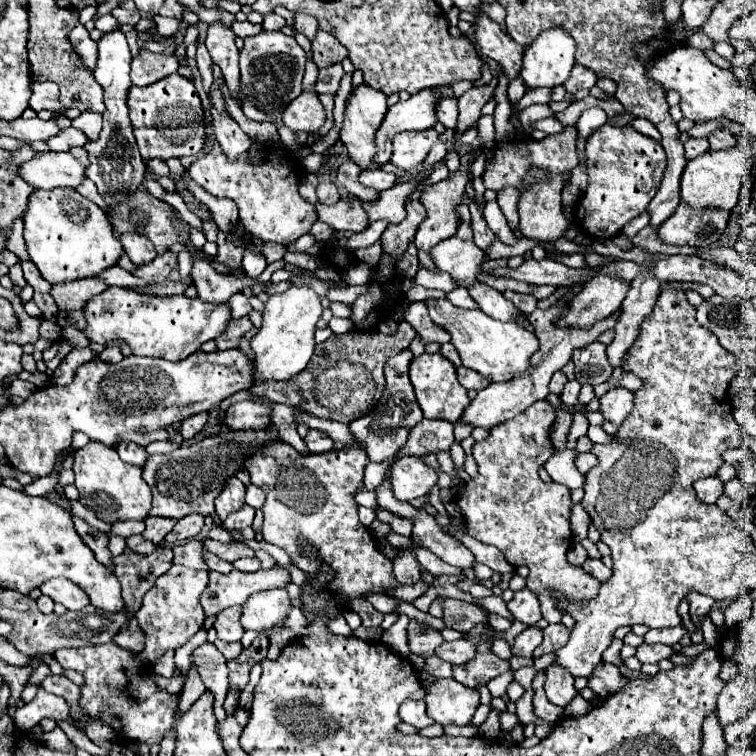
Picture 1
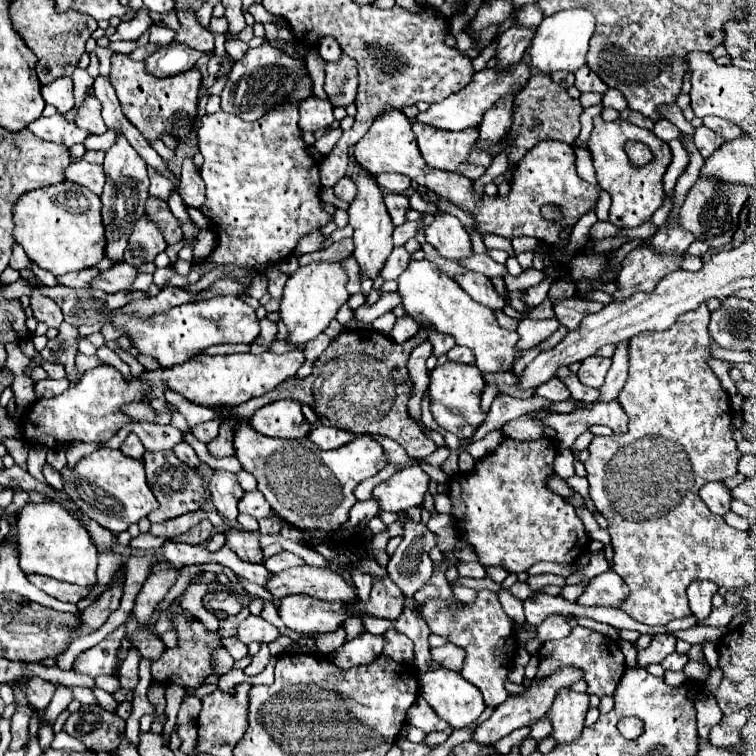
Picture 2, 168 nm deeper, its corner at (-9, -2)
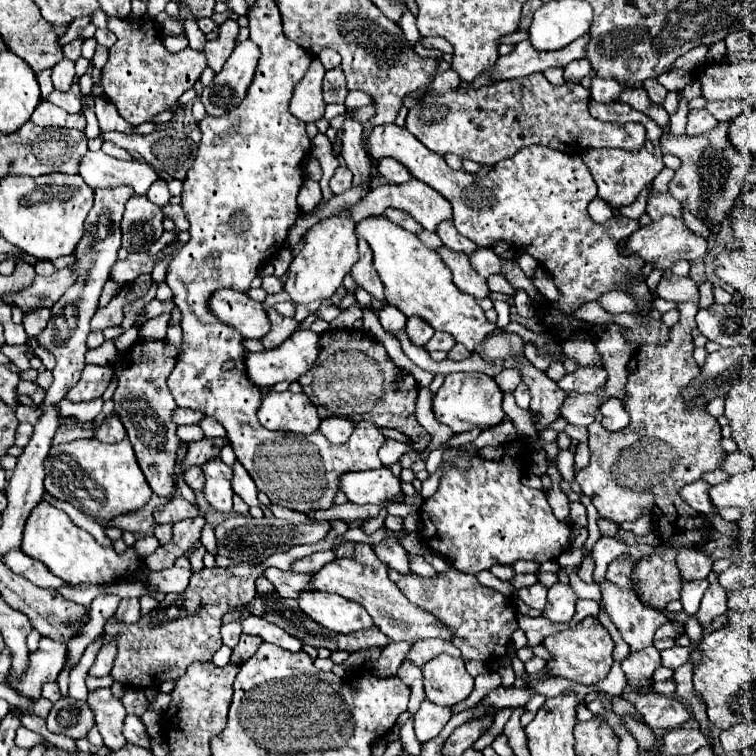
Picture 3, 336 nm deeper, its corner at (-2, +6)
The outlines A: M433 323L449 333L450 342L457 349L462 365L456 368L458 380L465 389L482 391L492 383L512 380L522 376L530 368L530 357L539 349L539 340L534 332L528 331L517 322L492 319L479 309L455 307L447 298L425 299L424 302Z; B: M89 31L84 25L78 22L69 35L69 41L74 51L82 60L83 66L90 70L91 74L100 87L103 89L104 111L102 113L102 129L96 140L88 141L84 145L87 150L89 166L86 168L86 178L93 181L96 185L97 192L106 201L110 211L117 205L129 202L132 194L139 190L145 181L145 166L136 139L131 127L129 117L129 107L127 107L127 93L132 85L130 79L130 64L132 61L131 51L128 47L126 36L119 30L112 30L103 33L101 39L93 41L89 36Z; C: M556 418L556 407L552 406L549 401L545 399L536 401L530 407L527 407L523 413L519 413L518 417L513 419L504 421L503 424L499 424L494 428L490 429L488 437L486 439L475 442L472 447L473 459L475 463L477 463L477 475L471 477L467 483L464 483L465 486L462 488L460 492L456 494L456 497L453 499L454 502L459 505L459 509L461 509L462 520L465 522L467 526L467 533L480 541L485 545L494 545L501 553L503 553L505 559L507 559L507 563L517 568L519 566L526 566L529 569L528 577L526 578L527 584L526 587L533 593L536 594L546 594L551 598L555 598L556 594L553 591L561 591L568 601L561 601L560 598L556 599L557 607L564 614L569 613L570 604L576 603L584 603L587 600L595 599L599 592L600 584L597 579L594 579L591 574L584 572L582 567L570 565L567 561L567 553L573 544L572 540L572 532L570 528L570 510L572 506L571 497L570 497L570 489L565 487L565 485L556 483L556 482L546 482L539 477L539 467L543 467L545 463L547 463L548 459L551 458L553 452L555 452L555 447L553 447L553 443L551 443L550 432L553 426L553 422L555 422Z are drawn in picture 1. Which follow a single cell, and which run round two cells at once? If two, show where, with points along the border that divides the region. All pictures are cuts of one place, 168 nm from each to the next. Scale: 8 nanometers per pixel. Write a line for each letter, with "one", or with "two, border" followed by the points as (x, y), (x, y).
A: two, border (462, 365), (487, 376), (493, 382)
B: two, border (98, 43), (96, 58), (94, 73)
C: one

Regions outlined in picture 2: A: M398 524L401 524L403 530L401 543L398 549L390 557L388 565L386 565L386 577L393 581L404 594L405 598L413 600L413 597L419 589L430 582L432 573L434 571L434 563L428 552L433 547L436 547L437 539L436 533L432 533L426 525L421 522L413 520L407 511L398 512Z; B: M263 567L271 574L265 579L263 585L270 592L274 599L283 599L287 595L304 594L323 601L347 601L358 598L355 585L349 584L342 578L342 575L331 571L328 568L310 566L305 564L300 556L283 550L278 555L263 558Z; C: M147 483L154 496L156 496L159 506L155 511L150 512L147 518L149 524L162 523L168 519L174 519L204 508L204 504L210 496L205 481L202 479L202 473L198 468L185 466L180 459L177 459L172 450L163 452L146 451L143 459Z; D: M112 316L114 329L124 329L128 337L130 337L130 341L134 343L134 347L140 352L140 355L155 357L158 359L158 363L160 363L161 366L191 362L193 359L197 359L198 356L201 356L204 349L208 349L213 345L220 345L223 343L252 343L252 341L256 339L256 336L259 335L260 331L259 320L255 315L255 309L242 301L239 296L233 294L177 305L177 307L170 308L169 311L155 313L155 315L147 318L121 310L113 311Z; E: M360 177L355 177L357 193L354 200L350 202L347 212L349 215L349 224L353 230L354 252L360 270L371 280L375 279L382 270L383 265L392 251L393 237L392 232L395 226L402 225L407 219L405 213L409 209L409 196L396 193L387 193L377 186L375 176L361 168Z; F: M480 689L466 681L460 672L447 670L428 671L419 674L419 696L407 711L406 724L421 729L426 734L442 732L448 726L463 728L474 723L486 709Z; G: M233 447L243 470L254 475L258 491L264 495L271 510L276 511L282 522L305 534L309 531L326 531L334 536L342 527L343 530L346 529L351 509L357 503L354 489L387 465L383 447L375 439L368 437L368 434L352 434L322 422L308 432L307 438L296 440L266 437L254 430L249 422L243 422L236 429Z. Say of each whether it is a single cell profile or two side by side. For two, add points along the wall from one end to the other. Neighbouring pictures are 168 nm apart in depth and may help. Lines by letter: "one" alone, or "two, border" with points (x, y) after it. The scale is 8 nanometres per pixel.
A: one
B: two, border (304, 564), (291, 566), (271, 574)
C: one
D: one
E: two, border (384, 193), (382, 195), (383, 203), (394, 226)
F: two, border (419, 696), (434, 711), (449, 725)
G: two, border (357, 436), (341, 446), (328, 449), (320, 448), (307, 438)

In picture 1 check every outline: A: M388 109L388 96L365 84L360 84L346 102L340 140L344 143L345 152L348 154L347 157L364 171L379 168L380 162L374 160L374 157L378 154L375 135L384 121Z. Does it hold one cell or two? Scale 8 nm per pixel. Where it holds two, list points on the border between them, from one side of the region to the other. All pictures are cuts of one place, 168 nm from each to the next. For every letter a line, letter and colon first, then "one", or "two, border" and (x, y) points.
A: one

